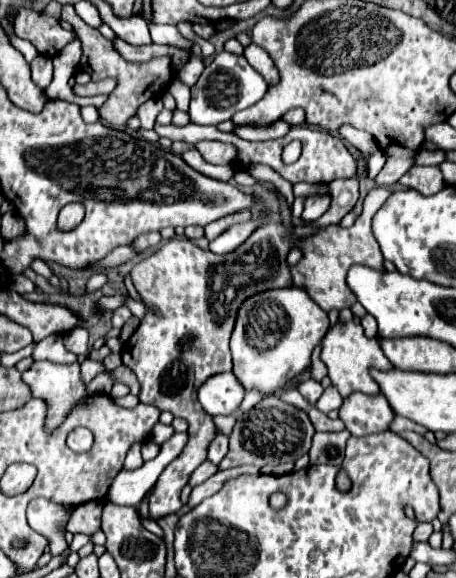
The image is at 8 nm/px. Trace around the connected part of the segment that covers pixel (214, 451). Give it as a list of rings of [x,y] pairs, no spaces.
[[[218,433],[214,437],[214,441],[210,443],[210,447],[208,447],[208,459],[218,465],[224,459],[226,453],[228,453],[228,437],[222,435],[222,433]]]

